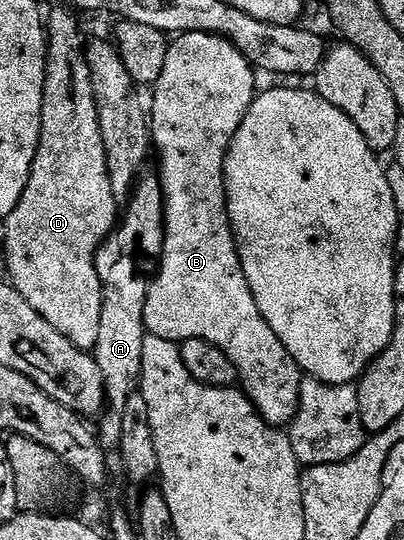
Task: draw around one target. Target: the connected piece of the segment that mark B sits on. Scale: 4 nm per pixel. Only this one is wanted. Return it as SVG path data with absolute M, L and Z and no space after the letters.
M180 34L170 42L164 72L160 72L160 80L152 87L154 110L152 106L148 114L156 158L158 154L162 161L160 181L162 197L166 199L166 239L158 274L150 284L144 320L149 333L169 342L181 344L195 338L216 344L216 348L236 364L241 389L257 408L258 415L270 426L286 428L298 414L304 375L284 348L280 336L276 336L268 320L260 316L260 308L256 308L234 243L230 214L226 210L226 153L230 151L230 142L242 117L256 97L254 74L256 70L252 63L228 39L218 34Z

